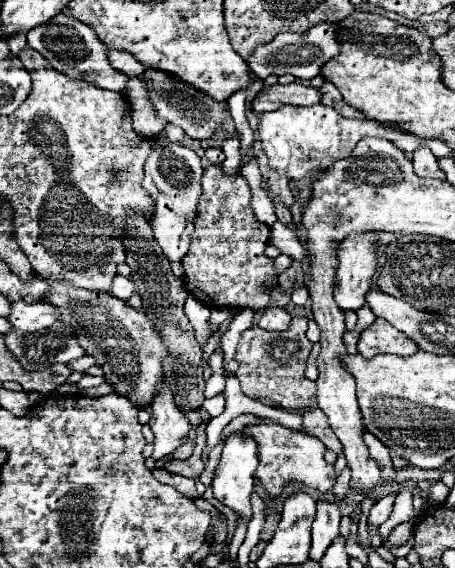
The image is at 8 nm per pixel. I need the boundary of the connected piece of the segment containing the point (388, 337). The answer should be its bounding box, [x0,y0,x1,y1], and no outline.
[357,319,419,355]

